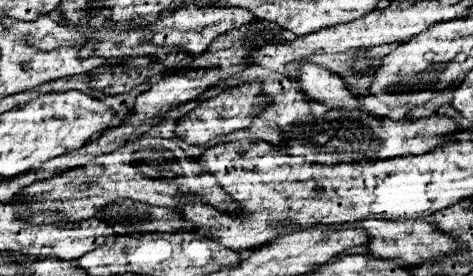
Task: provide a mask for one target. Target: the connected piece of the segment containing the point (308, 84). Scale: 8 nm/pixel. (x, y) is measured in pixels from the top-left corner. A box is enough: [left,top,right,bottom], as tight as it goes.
[298,63,362,109]

